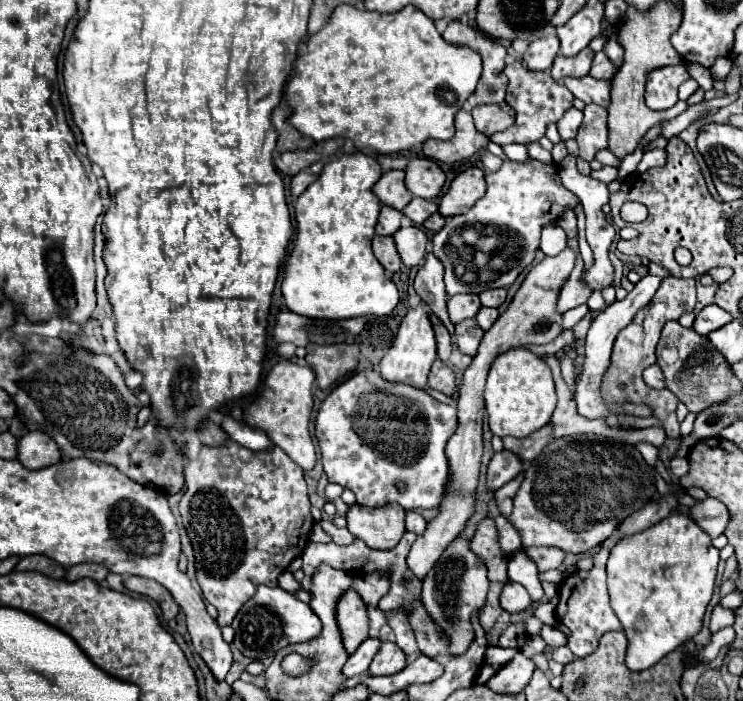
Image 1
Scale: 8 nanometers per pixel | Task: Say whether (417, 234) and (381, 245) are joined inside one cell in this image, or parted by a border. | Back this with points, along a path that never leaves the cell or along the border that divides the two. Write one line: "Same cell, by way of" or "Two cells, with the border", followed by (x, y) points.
Two cells, with the border (393, 236), (397, 251), (401, 256), (402, 264), (404, 267)

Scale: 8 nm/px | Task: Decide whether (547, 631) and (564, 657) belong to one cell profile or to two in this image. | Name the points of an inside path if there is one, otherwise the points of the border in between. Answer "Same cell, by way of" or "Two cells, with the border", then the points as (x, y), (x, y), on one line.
Two cells, with the border (553, 648), (567, 646)

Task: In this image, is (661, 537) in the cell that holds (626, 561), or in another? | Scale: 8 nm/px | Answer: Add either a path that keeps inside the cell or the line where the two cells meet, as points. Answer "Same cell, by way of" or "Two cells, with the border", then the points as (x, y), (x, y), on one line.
Same cell, by way of (638, 549)

